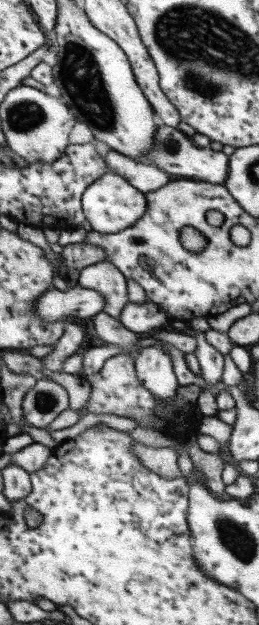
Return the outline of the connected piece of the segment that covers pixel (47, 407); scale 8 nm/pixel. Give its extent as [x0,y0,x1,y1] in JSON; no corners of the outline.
[23,380,70,429]

